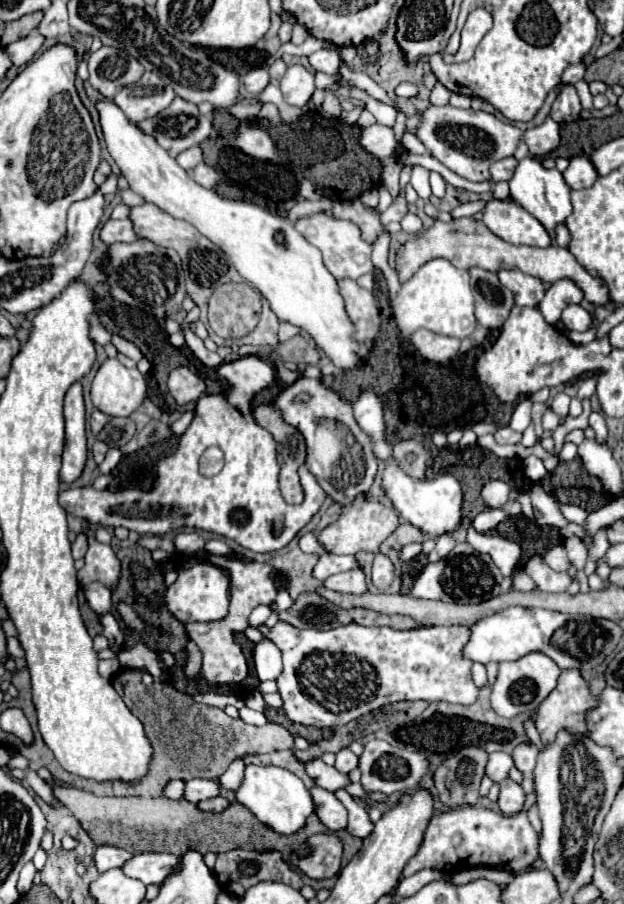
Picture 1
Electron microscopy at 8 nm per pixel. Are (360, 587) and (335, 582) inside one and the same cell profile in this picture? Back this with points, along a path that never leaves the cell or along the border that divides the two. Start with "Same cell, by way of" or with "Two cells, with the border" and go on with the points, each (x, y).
Same cell, by way of (348, 587)

